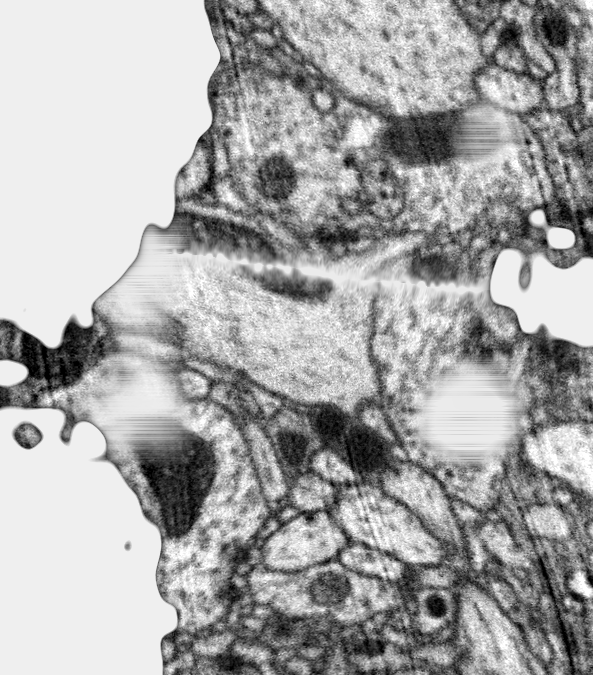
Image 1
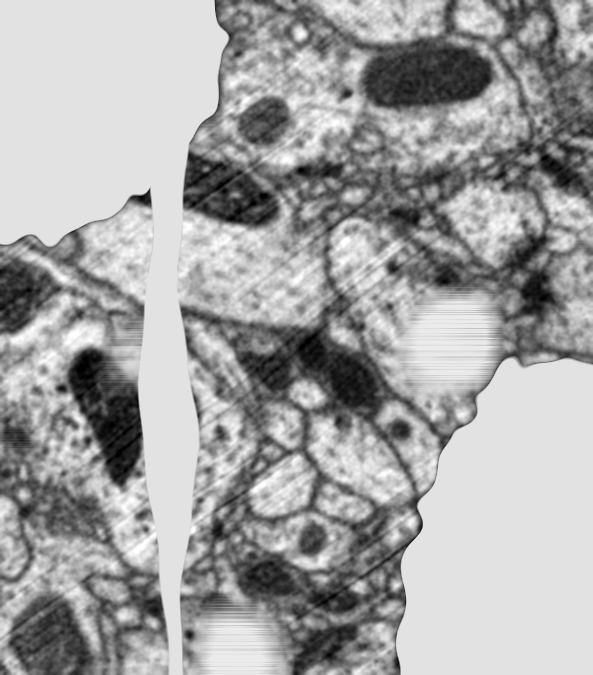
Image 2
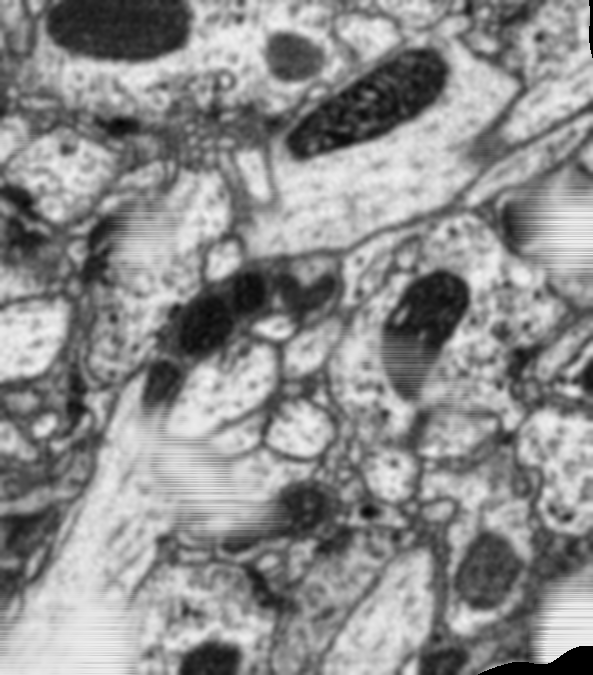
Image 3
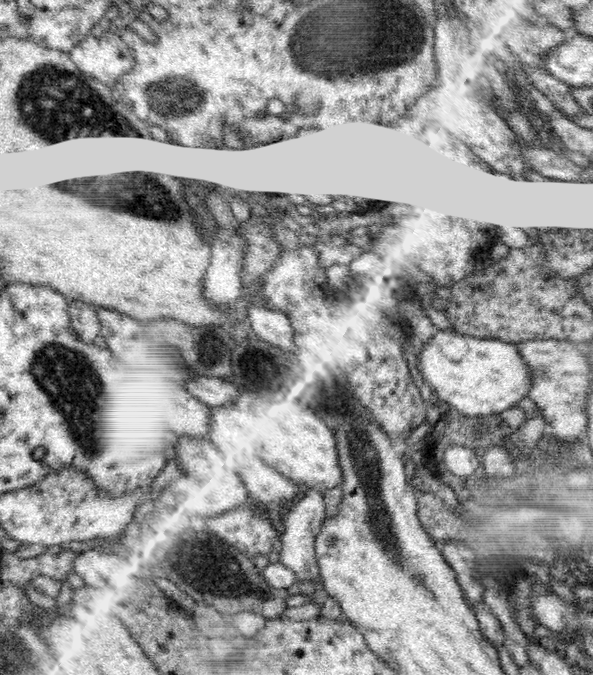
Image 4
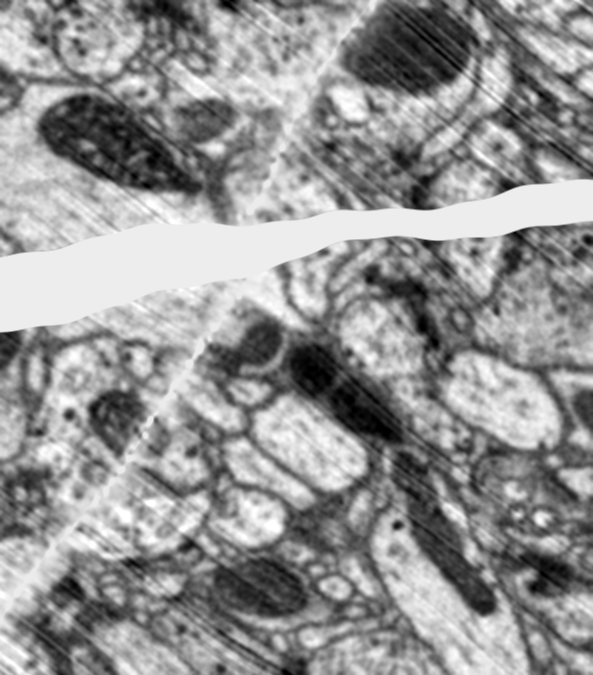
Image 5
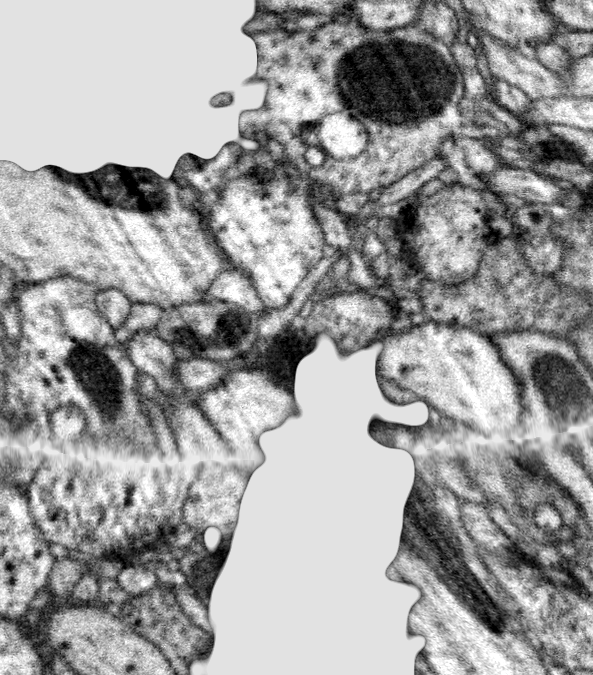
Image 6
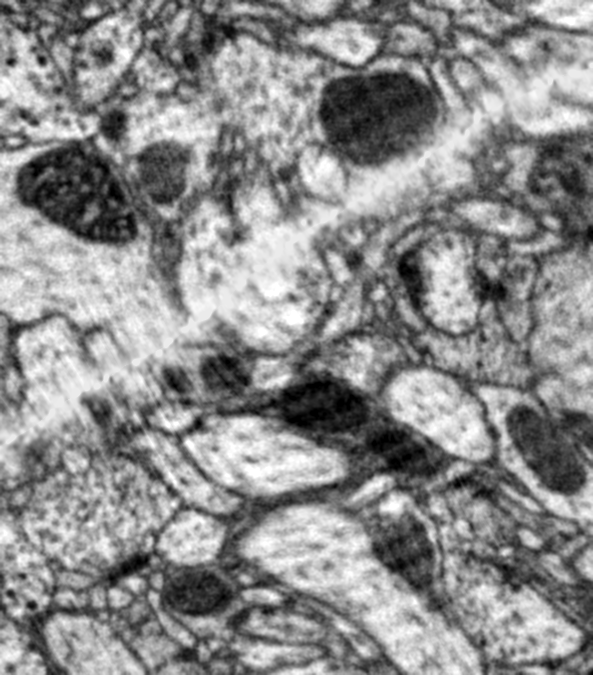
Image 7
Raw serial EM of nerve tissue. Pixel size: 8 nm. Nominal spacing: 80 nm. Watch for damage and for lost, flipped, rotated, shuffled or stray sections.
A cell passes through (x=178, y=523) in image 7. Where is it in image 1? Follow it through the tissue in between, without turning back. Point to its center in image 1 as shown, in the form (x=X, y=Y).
(x=307, y=540)

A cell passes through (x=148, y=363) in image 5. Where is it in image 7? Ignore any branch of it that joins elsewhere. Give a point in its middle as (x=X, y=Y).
(x=103, y=350)

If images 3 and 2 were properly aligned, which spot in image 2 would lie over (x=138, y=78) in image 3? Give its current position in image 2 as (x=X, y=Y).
(x=407, y=134)

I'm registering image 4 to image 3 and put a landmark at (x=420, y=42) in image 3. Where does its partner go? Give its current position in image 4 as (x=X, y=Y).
(x=55, y=64)

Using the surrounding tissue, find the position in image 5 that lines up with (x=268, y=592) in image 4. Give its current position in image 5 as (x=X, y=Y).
(x=335, y=602)

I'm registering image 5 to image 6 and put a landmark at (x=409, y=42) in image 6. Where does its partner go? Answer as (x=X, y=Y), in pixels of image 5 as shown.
(x=408, y=6)

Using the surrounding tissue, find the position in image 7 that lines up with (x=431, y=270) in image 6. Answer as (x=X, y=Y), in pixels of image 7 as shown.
(x=439, y=318)

